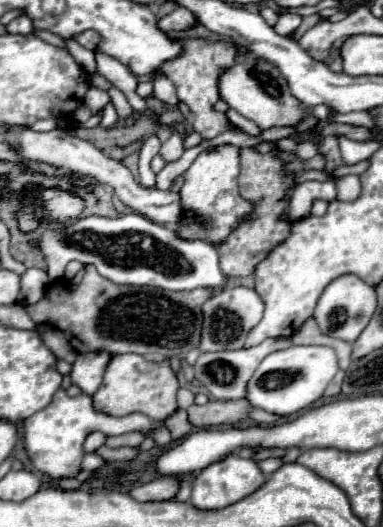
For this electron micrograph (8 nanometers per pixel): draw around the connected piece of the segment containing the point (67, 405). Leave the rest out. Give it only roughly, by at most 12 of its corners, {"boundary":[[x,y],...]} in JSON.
{"boundary":[[92,396],[52,402],[22,422],[36,470],[74,476],[88,428],[154,430],[144,414],[114,418]]}

